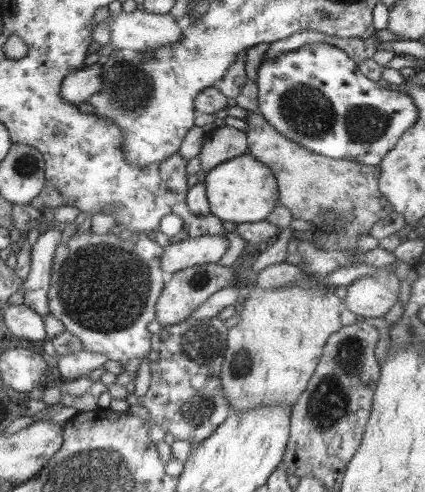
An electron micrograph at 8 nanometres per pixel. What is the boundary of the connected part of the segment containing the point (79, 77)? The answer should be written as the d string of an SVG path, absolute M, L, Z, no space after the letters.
M97 62L68 75L63 82L61 92L70 104L79 105L81 102L86 102L88 97L92 96L92 93L103 88L102 65Z

